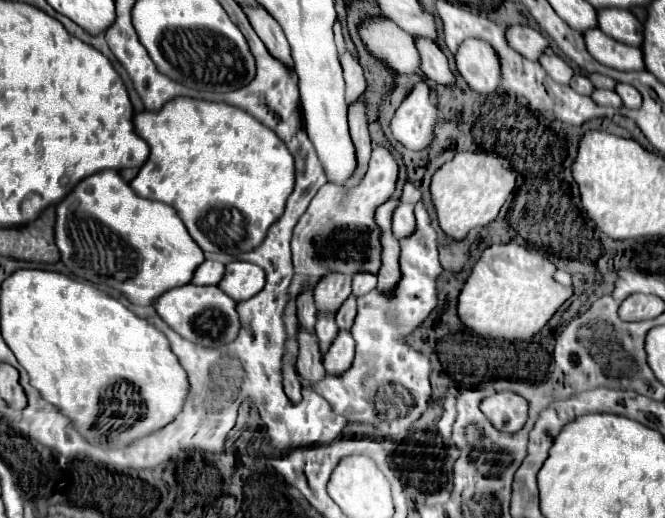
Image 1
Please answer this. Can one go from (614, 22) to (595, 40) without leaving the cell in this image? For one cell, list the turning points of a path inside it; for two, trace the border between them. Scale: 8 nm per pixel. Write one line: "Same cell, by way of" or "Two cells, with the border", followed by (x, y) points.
Two cells, with the border (597, 28), (602, 33), (608, 35), (608, 37), (620, 43), (640, 48)

